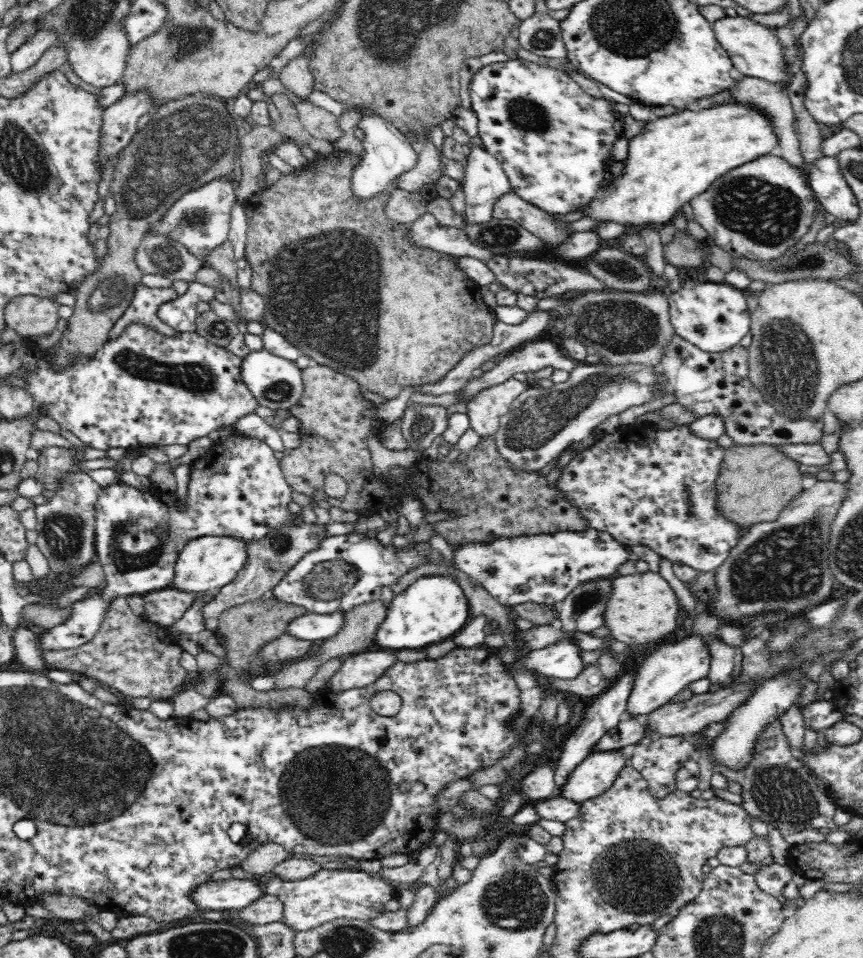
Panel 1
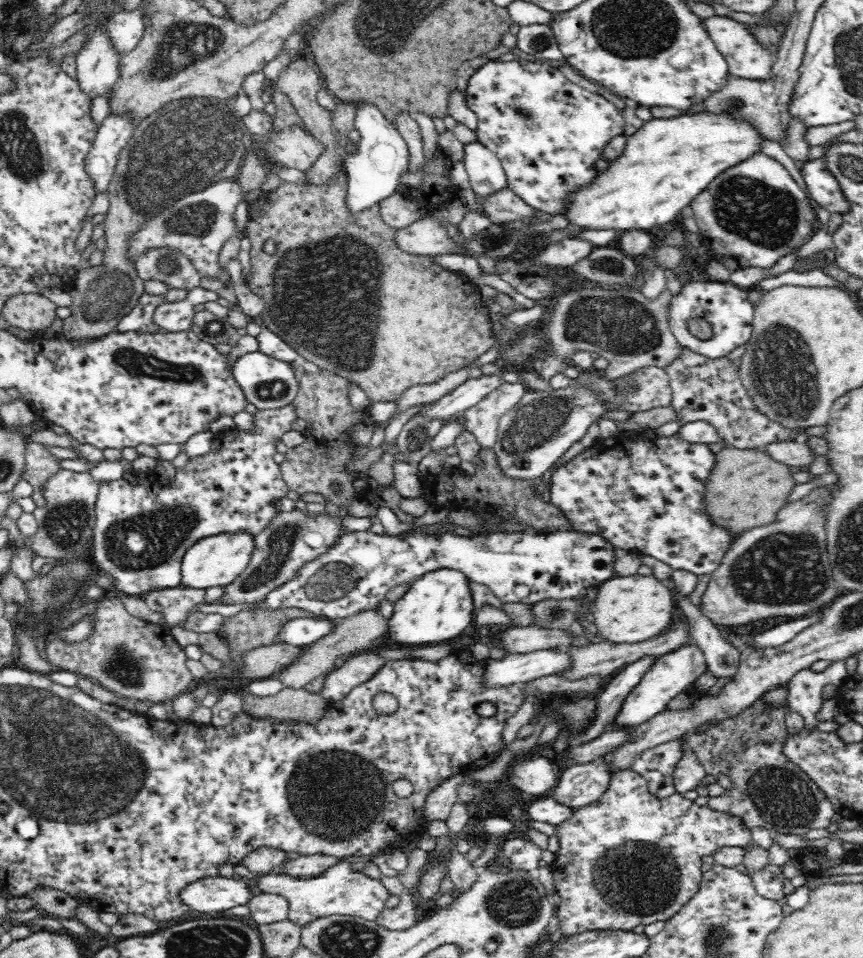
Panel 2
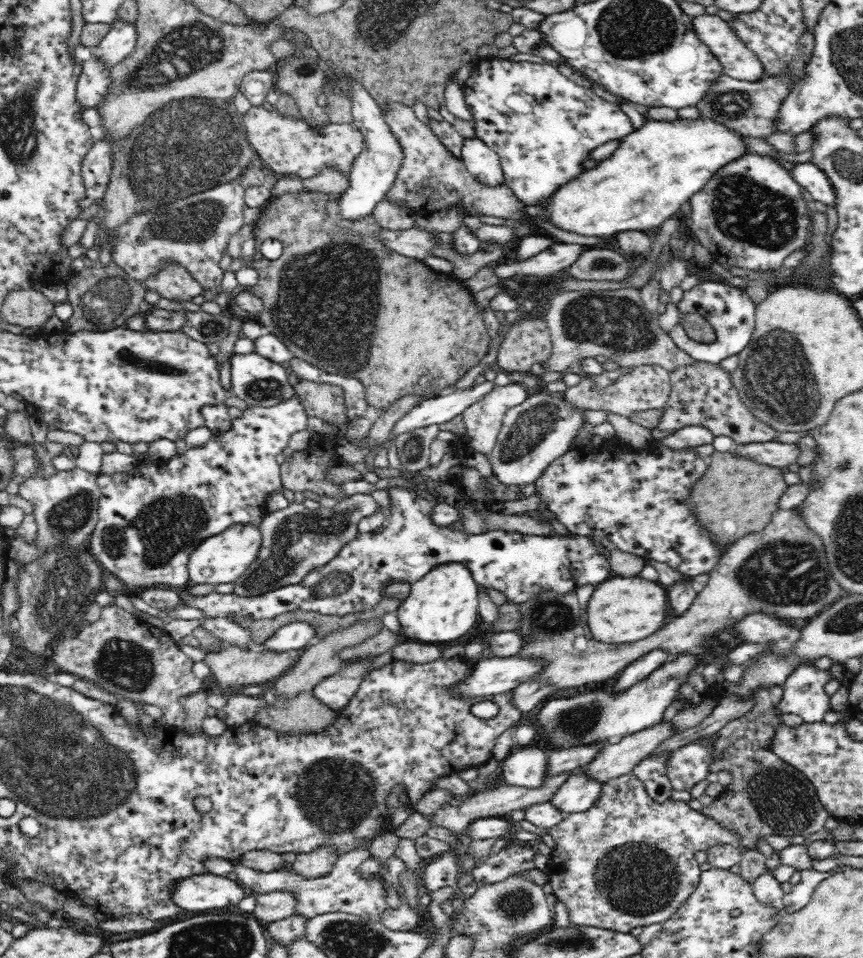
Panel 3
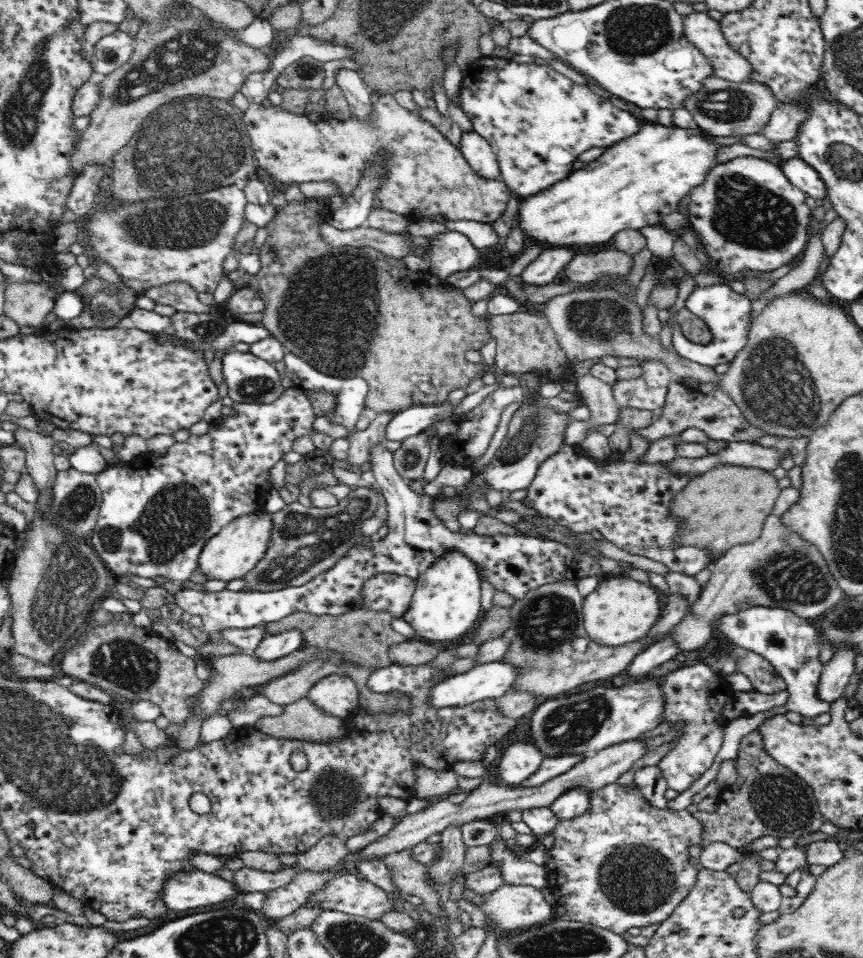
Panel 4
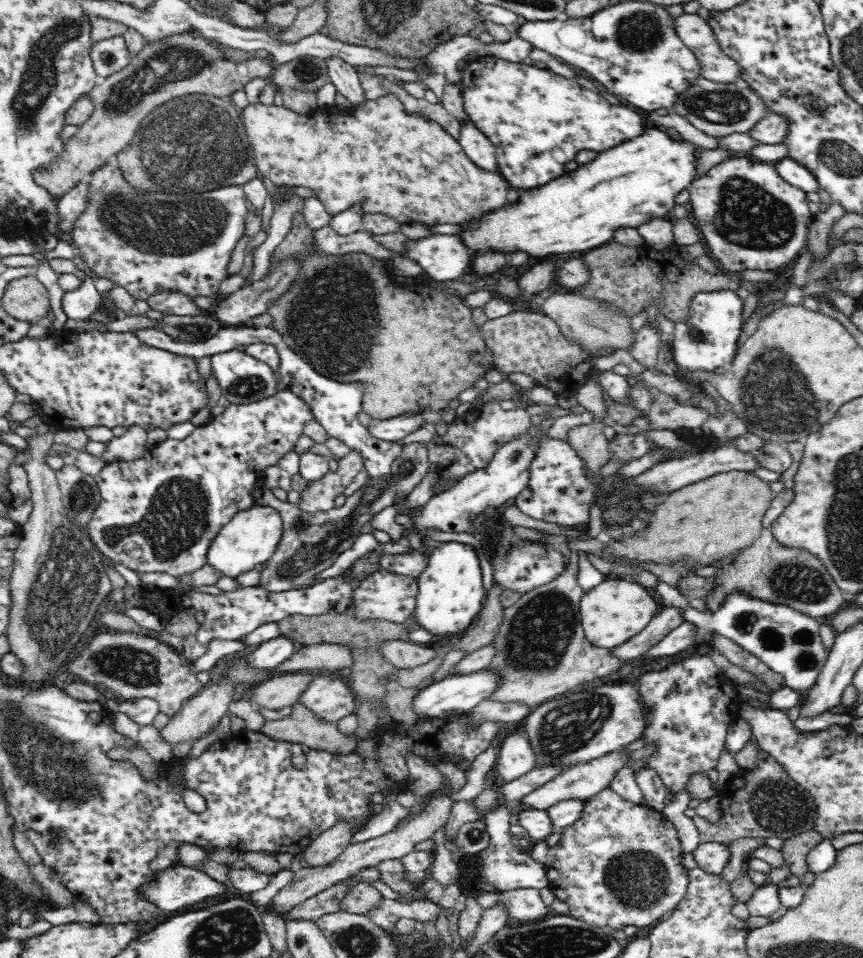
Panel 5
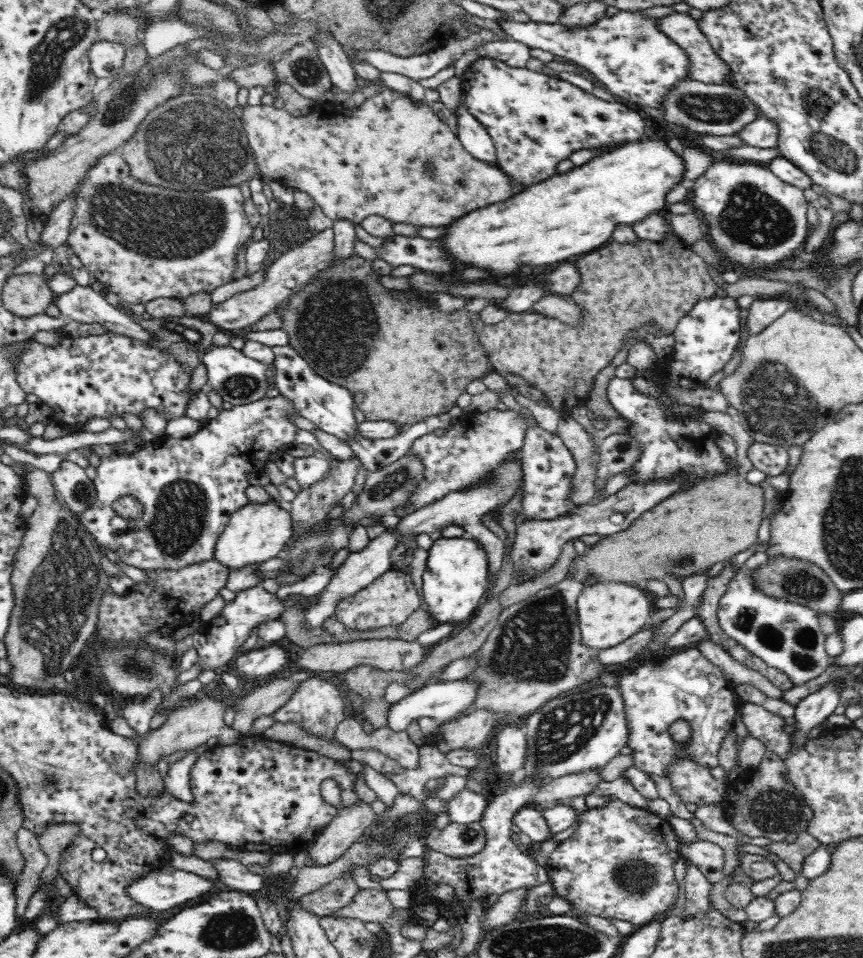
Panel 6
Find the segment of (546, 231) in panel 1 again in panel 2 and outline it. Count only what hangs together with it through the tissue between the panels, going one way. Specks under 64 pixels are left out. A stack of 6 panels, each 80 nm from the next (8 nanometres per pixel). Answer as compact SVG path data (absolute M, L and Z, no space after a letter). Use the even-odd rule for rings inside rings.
M507 186L491 194L477 196L478 202L484 206L492 223L512 222L515 220L528 221L535 212L518 195L514 194ZM484 197L484 200L479 200Z

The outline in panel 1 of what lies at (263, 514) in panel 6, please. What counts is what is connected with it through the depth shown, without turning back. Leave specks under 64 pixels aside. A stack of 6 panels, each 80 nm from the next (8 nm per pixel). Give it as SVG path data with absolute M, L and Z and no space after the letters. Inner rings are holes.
M202 536L192 540L177 558L174 588L186 592L217 591L236 580L248 558L248 542L230 536Z

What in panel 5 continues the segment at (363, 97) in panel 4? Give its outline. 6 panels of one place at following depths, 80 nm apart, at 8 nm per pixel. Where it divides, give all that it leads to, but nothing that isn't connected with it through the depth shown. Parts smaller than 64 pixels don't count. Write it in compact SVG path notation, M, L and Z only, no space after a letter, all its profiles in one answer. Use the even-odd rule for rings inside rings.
M329 57L324 60L329 73L329 83L336 87L337 92L360 107L366 98L360 79L358 79L356 67L342 61L342 58L339 57Z

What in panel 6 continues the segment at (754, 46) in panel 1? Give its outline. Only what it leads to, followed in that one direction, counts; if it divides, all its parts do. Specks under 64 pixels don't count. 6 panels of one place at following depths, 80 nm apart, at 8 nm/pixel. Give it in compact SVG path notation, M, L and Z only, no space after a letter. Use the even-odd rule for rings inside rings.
M672 13L659 20L659 30L684 50L689 61L688 80L725 84L728 66L714 53L700 31L699 22L686 13Z

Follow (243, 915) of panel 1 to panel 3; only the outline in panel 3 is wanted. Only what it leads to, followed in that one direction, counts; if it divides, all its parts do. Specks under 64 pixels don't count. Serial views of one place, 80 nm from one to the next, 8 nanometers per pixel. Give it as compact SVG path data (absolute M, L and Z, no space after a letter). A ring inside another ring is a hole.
M276 890L266 894L259 894L253 915L260 923L267 925L295 914L297 898L290 890Z

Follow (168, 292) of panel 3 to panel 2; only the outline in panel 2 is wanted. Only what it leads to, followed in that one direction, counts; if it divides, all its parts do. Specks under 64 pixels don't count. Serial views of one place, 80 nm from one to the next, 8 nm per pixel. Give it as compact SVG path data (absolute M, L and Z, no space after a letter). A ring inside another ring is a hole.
M170 247L150 249L137 260L135 268L144 282L163 282L167 290L175 288L190 292L193 288L201 286L201 278L194 265Z

